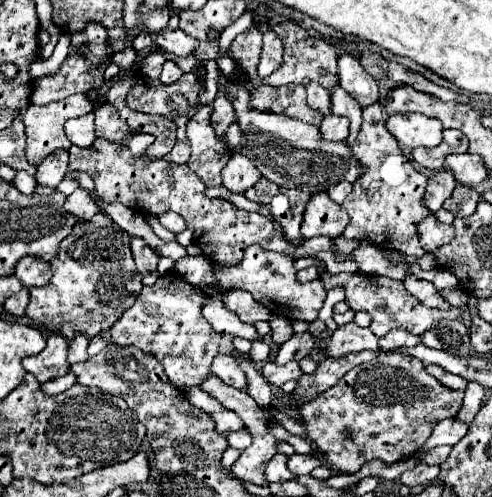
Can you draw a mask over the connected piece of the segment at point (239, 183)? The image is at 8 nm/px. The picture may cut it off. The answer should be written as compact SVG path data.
M231 156L231 162L227 162L227 168L223 168L223 186L231 192L243 194L259 180L261 172L253 166L251 160L235 160L235 156Z

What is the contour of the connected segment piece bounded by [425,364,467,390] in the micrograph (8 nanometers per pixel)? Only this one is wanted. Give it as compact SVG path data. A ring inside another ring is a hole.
M429 364L429 366L425 366L425 368L429 370L431 376L435 376L443 386L447 386L447 388L451 388L451 390L465 390L465 386L467 386L467 380L465 380L465 378L459 378L459 376L455 376L455 374L451 374L451 372L443 370L443 368L437 366L437 364Z

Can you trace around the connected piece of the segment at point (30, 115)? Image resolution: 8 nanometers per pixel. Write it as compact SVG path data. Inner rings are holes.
M73 94L65 100L59 100L59 102L51 102L51 104L45 104L45 106L35 106L35 104L29 104L25 108L25 118L23 118L23 124L25 124L25 132L27 132L27 146L25 146L25 154L27 154L27 162L37 166L43 162L43 158L47 158L47 154L59 150L59 148L65 148L69 150L71 142L67 140L65 132L63 132L63 126L69 118L77 118L77 116L83 116L87 112L93 112L93 104L87 100L85 94Z

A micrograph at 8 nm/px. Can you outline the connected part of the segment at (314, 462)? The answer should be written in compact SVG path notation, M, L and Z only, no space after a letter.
M293 454L293 456L289 456L289 460L287 460L287 468L289 468L293 474L297 474L297 476L309 474L309 472L311 472L313 468L317 468L317 466L321 466L319 458L317 458L317 456L311 456L311 454Z

